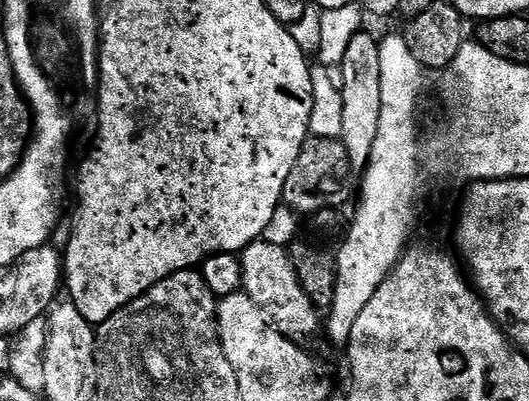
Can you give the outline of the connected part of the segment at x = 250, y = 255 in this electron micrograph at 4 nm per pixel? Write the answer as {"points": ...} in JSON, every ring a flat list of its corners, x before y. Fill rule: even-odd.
{"points":[[261,238,246,246,244,251,239,253,239,257,240,268,244,272,242,290,250,298,254,298,254,302,287,340,302,344,305,343,305,338,312,340,319,330,321,333,321,313,301,286,287,247,271,245]]}

